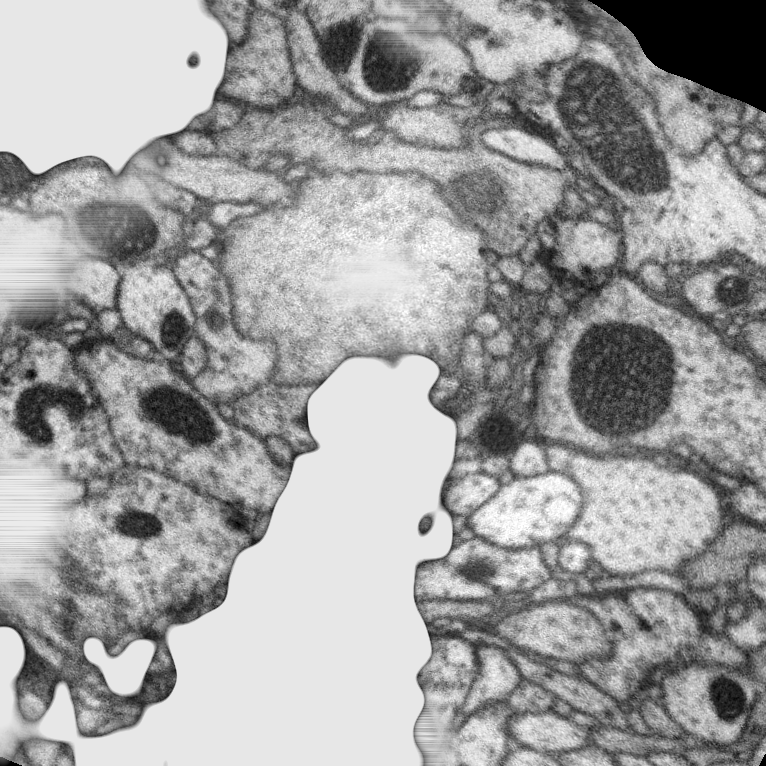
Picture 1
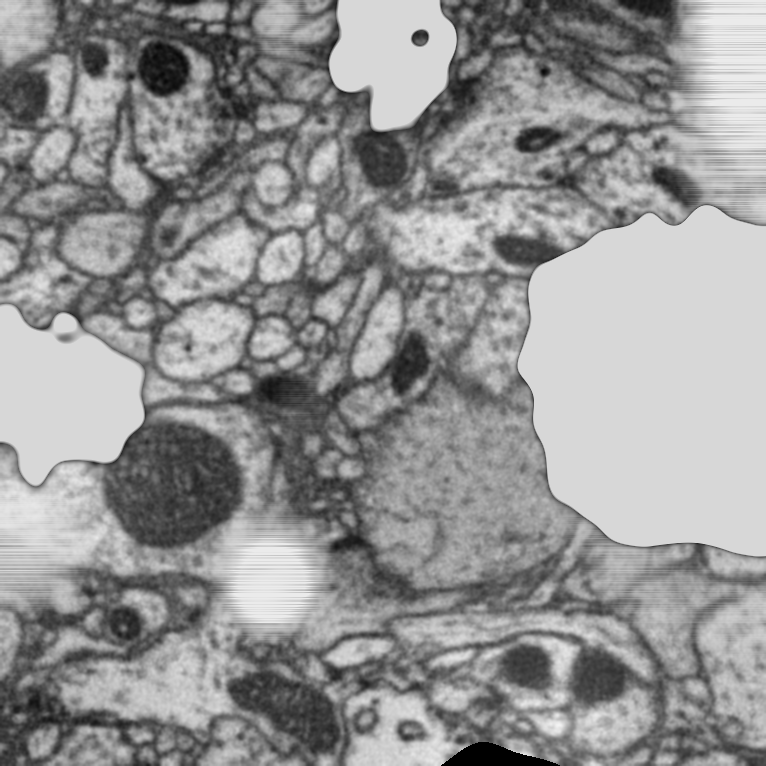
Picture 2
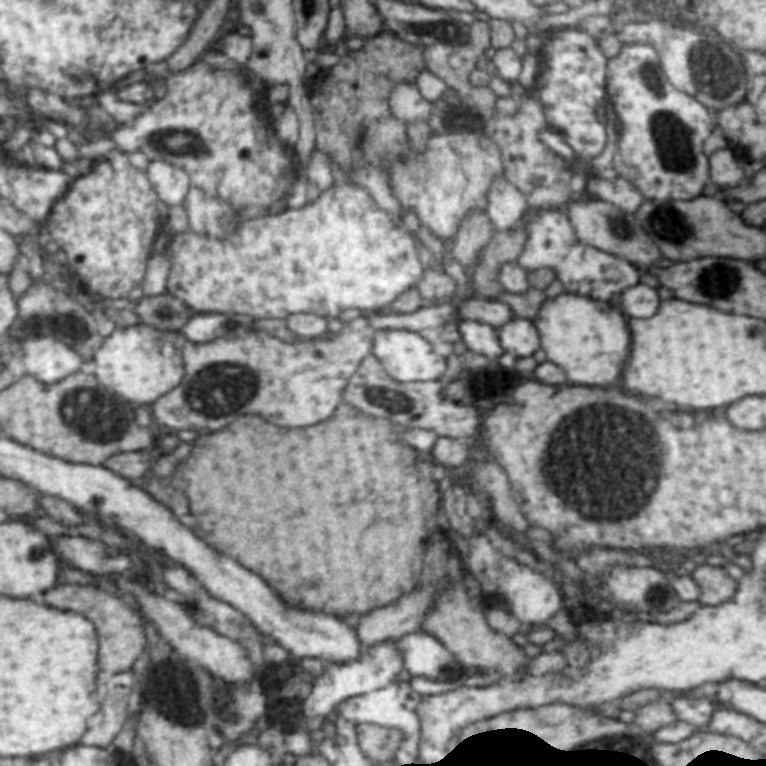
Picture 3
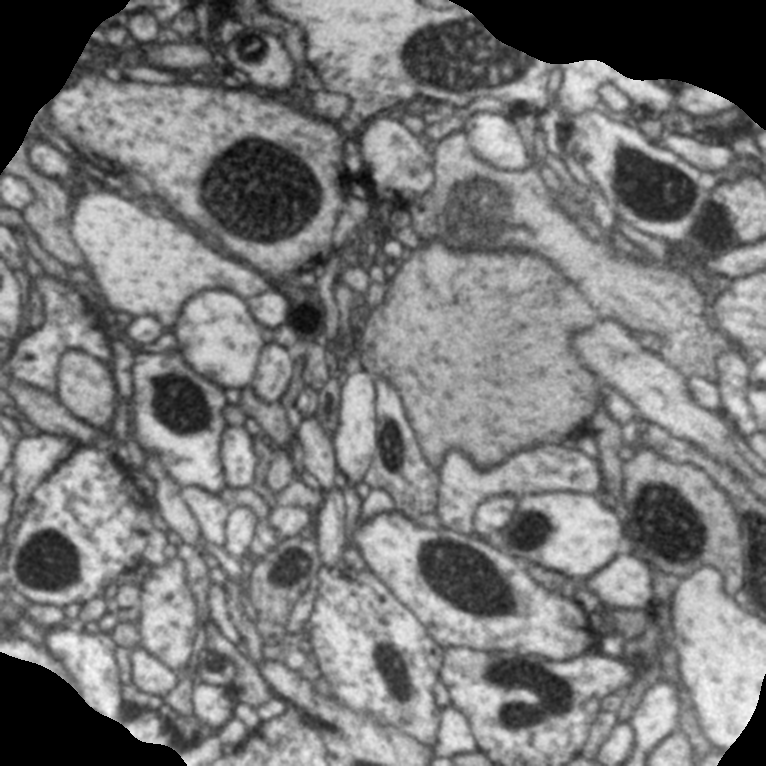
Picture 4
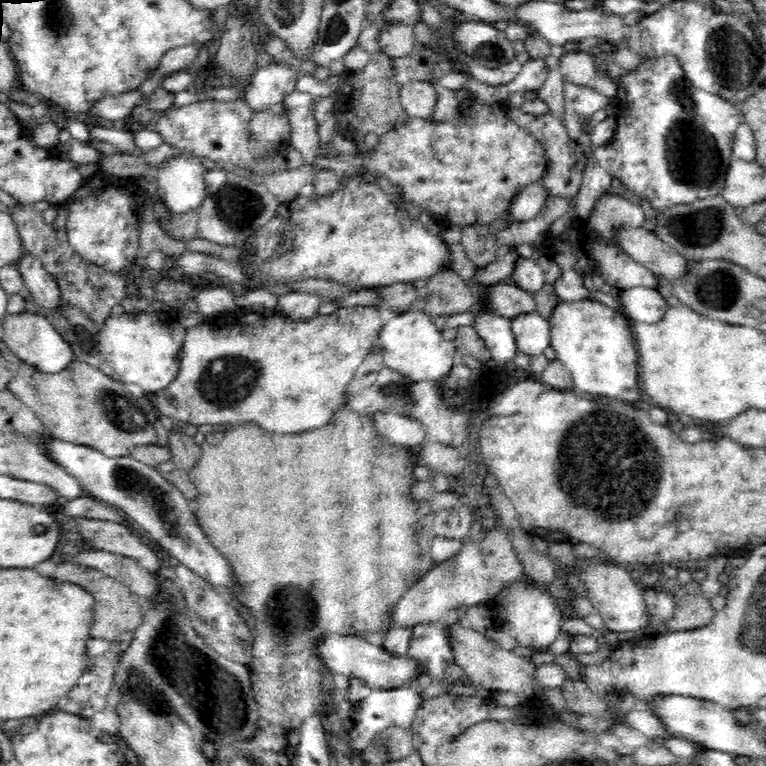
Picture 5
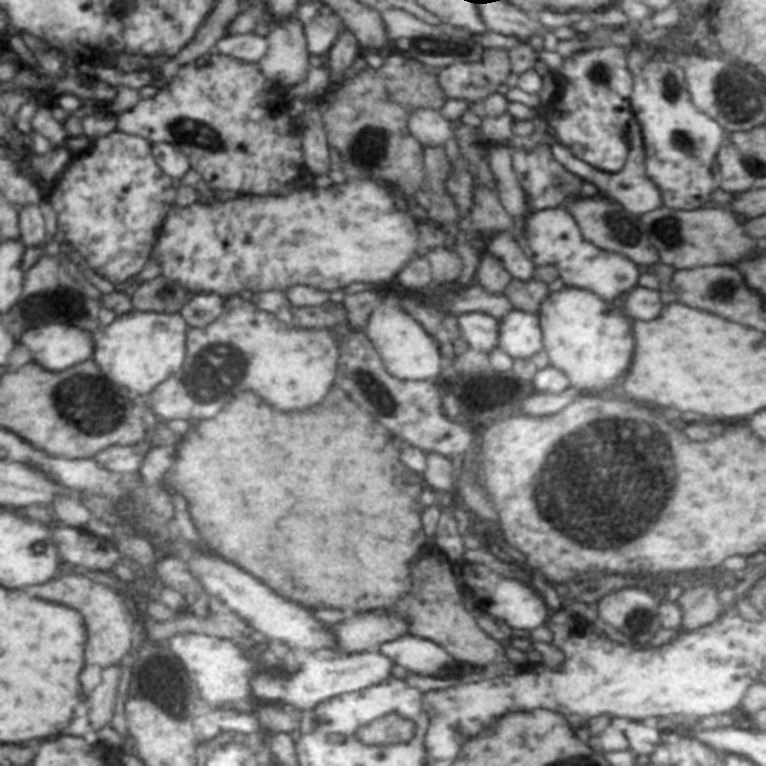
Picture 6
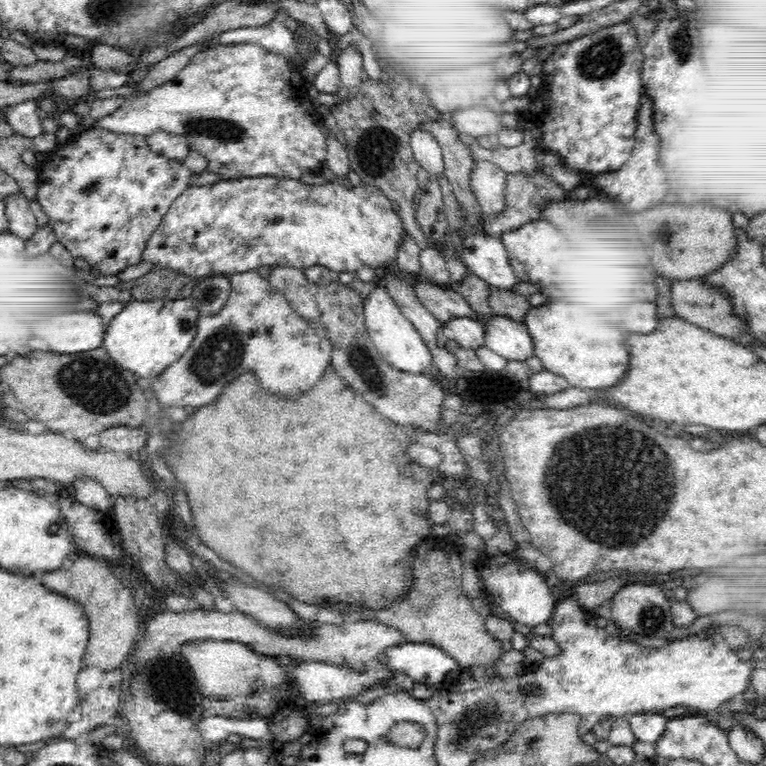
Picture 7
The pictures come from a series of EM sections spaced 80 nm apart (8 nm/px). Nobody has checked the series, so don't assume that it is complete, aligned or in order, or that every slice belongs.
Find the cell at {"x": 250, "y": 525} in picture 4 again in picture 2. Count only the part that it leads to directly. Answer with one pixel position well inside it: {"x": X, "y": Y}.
{"x": 325, "y": 160}

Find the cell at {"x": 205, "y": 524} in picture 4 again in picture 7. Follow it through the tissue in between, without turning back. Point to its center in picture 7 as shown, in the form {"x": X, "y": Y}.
{"x": 487, "y": 183}

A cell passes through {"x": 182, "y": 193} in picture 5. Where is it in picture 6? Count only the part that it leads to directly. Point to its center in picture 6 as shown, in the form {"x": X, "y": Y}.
{"x": 170, "y": 158}

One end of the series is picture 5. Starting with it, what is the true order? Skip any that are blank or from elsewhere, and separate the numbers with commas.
5, 3, 6, 7, 2, 1, 4

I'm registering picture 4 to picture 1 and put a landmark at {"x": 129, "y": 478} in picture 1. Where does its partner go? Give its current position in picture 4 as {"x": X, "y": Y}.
{"x": 430, "y": 653}

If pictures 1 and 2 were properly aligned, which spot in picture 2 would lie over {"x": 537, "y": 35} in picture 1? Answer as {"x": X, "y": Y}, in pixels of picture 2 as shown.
{"x": 377, "y": 758}

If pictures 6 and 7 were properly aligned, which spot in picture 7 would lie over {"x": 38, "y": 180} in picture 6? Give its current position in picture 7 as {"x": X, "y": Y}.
{"x": 28, "y": 180}

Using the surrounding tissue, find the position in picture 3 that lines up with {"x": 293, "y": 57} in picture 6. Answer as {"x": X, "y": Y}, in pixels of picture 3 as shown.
{"x": 284, "y": 49}

